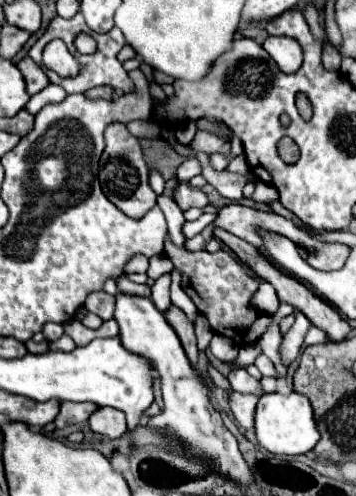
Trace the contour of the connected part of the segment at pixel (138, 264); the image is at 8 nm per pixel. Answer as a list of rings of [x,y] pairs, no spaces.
[[[133,257],[127,263],[127,273],[147,273],[149,269],[149,259],[147,257]]]

